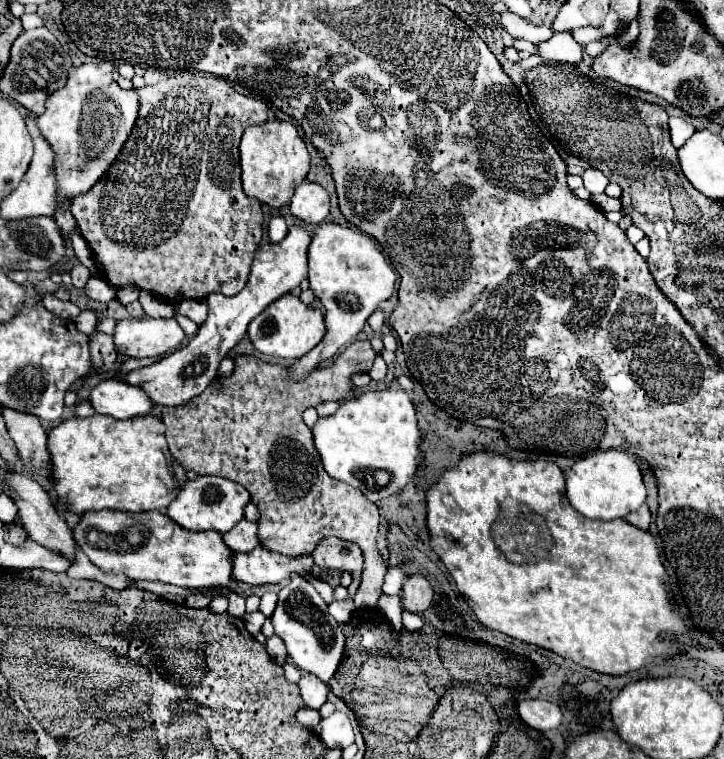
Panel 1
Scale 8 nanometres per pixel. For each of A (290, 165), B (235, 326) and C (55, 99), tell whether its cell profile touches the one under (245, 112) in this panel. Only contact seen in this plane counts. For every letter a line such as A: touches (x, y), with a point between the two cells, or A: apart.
A: touches (240, 165)
B: touches (245, 282)
C: touches (118, 151)

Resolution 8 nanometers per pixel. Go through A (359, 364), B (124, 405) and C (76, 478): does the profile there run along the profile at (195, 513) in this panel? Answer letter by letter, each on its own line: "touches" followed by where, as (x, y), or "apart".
A: touches (232, 480)
B: apart
C: touches (174, 499)

